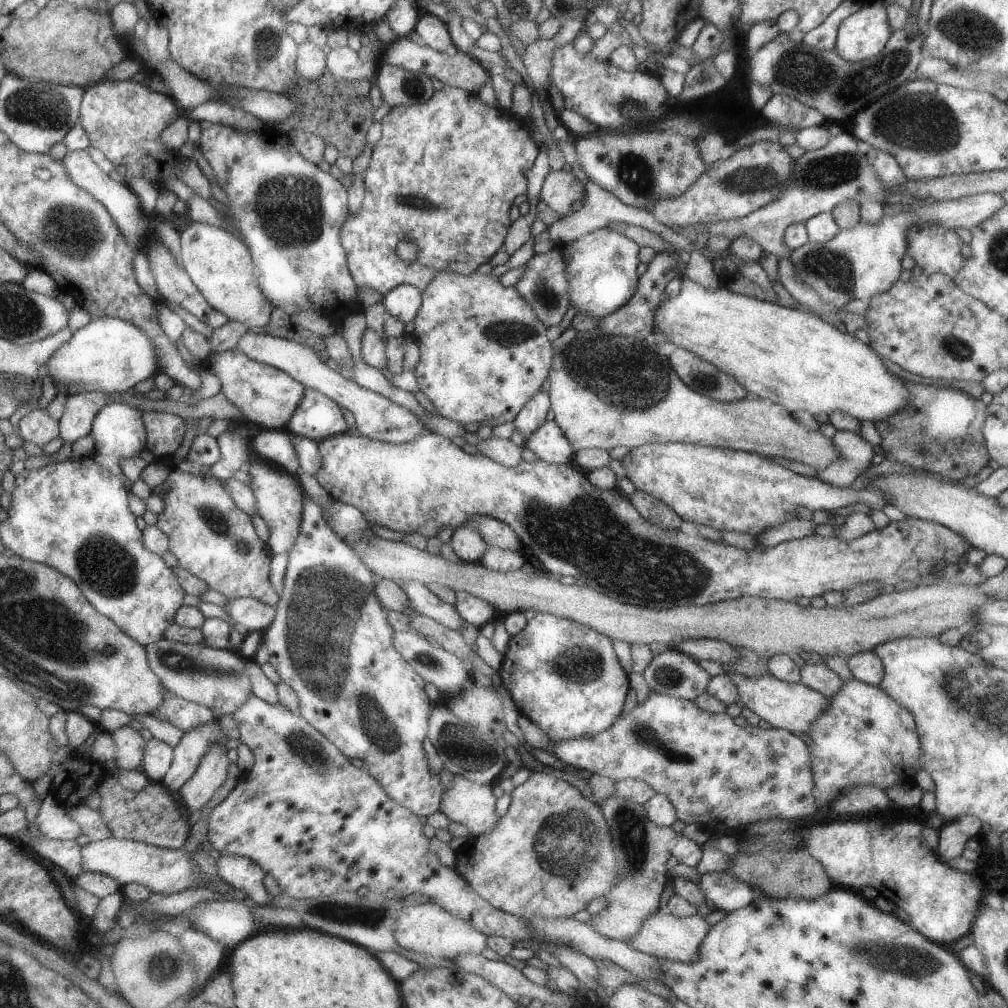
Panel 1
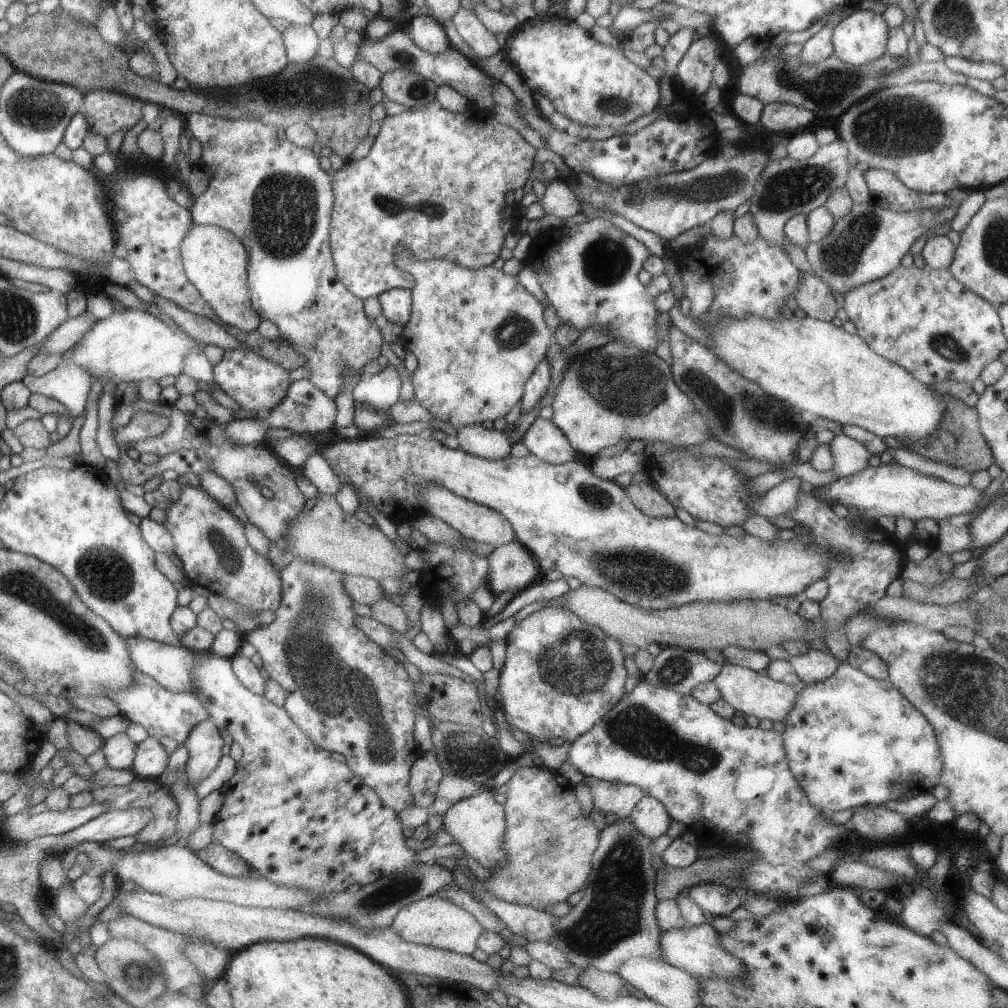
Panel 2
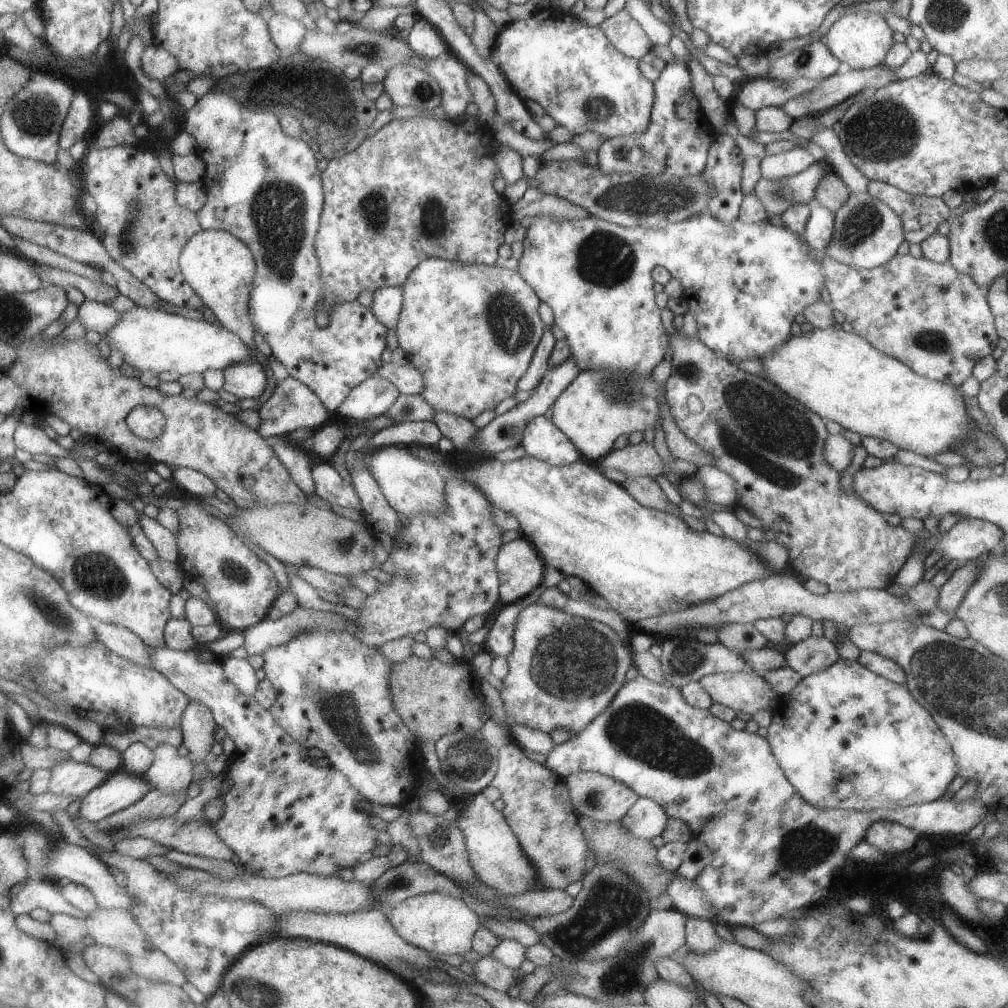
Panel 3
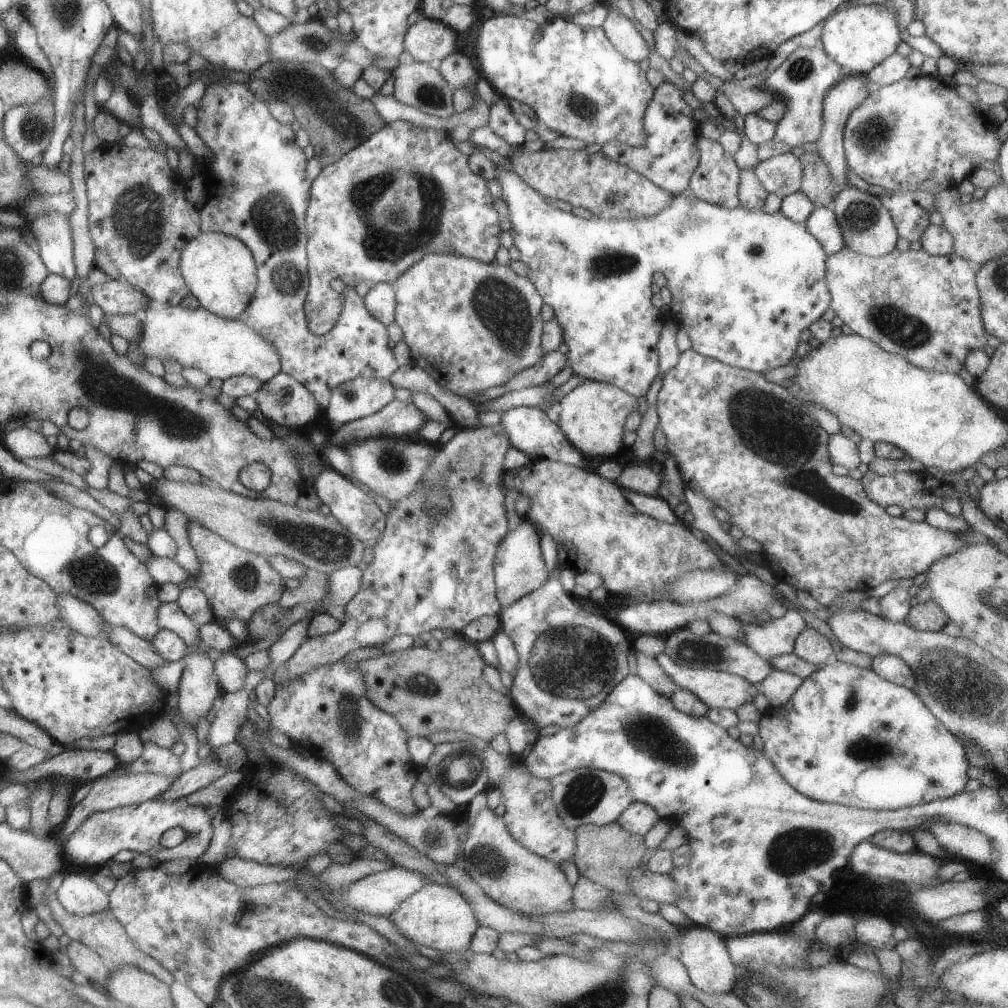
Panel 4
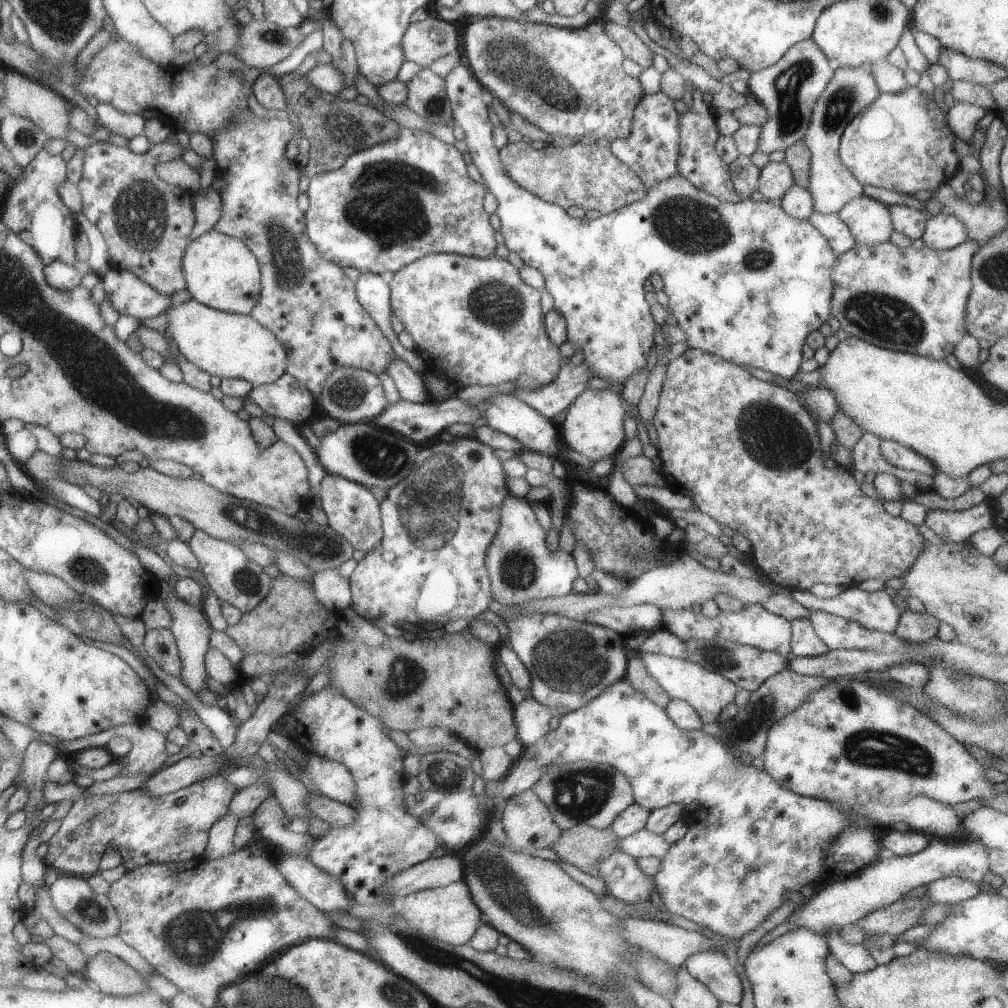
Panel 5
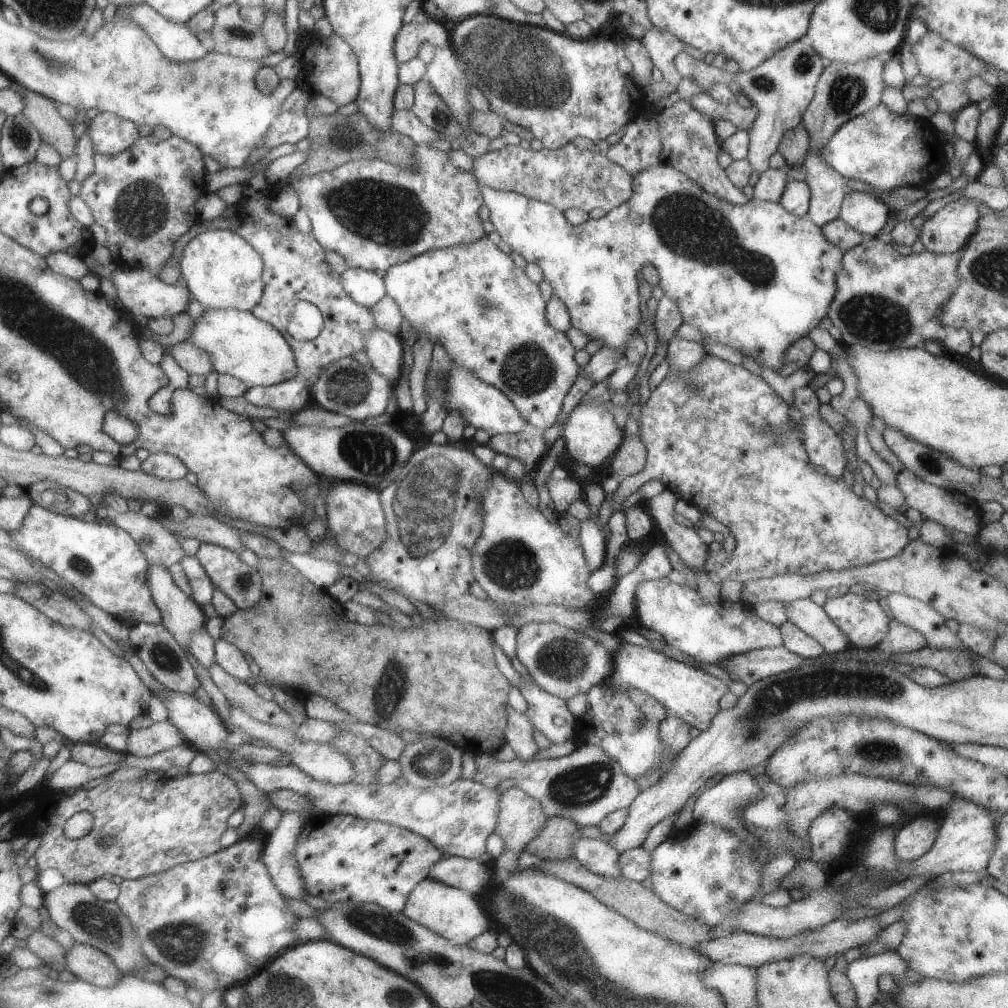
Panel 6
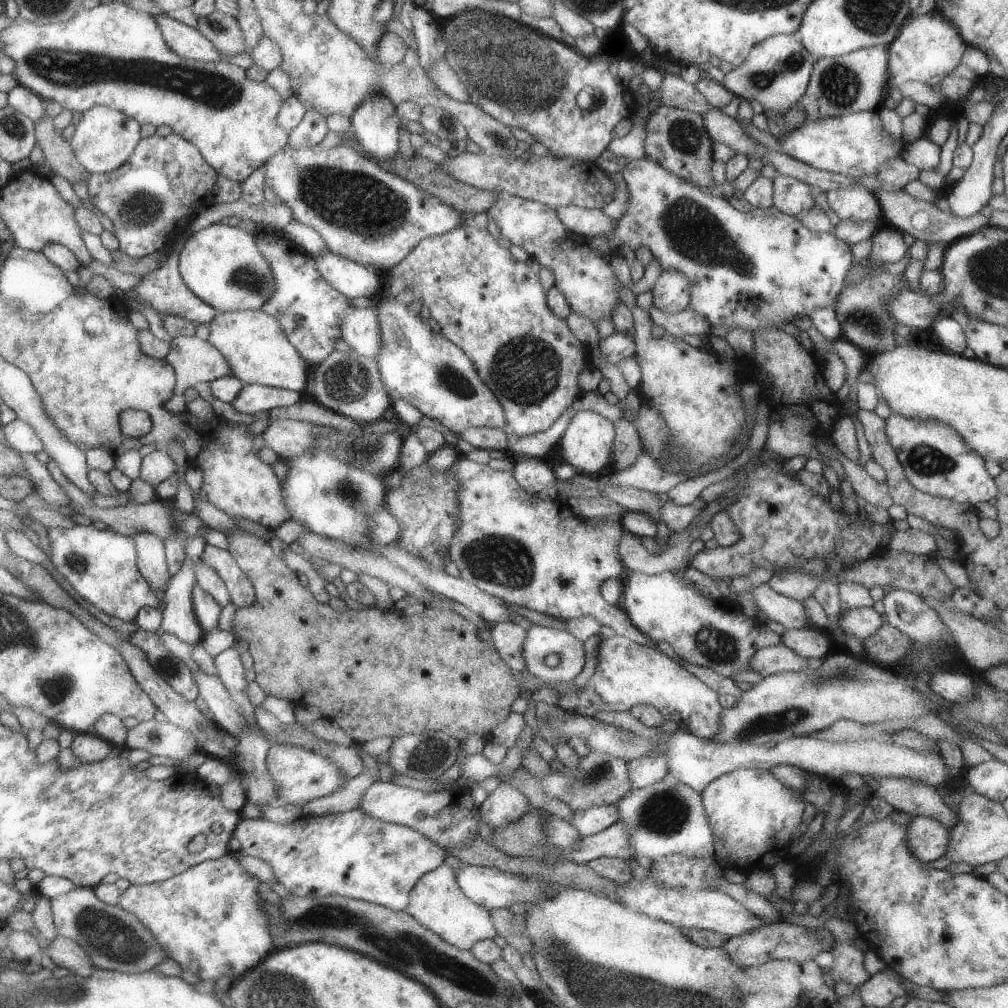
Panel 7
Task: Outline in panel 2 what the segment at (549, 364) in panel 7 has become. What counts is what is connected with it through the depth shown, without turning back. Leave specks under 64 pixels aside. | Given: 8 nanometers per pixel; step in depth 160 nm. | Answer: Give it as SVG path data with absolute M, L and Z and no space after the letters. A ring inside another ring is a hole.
M398 245L395 248L396 266L404 272L410 273L415 280L412 291L412 308L409 323L405 324L402 336L402 343L405 350L413 352L416 355L418 365L416 370L411 374L415 400L435 418L436 421L448 423L458 430L466 425L481 425L486 420L496 420L504 418L516 404L521 400L525 393L525 384L529 381L532 373L539 366L541 361L546 359L546 351L551 345L553 331L548 328L545 318L543 317L543 304L534 297L524 286L516 282L516 276L506 275L502 269L496 269L493 265L479 269L469 269L457 265L455 262L446 259L434 259L421 261L412 256L411 250Z

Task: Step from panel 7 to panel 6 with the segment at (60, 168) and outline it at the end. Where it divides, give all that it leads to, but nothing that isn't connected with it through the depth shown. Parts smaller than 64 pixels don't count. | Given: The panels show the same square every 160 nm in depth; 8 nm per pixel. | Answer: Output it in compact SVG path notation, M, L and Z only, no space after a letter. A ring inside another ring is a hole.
M12 82L9 86L24 99L22 114L38 129L43 142L54 147L63 159L75 154L76 138L73 125L62 118L57 102Z

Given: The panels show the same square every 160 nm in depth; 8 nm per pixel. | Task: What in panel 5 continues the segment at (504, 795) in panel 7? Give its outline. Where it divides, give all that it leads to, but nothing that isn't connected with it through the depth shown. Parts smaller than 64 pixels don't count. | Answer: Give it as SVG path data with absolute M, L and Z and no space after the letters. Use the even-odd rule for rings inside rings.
M532 789L513 794L509 799L505 800L501 821L508 844L525 852L551 848L562 836L562 830L553 819L550 809Z

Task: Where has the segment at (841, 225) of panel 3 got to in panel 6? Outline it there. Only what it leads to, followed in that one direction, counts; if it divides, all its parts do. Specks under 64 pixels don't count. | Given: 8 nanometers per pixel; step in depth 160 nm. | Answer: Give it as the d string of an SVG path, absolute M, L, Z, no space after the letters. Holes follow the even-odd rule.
M852 191L844 197L839 217L864 236L876 237L891 214L890 208L879 197Z

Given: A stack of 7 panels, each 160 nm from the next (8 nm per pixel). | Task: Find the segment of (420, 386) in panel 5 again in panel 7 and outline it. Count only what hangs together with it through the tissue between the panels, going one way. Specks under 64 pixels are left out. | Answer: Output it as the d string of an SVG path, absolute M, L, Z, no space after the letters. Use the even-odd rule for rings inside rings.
M354 307L348 316L344 316L342 339L361 356L376 358L380 354L382 336L380 336L380 320L372 307Z

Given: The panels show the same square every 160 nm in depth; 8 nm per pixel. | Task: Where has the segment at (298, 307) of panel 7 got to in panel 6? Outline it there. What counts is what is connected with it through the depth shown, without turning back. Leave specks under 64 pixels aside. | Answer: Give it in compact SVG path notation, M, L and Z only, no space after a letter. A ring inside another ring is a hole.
M302 111L281 112L271 123L259 147L252 149L244 168L250 168L252 176L242 184L242 196L236 203L240 226L235 233L251 244L262 257L263 295L260 302L251 310L252 314L274 326L285 336L295 354L297 378L312 386L324 369L335 360L352 357L367 347L367 336L376 327L370 308L358 304L344 290L340 276L326 261L325 248L314 235L306 234L296 227L293 217L281 215L269 207L276 196L278 186L266 177L267 166L260 166L260 160L276 146L284 143L297 143L308 137L309 118ZM298 301L315 304L322 313L322 332L309 341L296 340L289 334L291 309Z

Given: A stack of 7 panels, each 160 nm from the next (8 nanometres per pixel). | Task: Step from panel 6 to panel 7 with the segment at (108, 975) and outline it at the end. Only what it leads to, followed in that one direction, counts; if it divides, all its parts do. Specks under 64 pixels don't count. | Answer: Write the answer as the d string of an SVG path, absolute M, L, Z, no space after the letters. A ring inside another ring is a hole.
M58 936L52 942L47 942L45 946L49 947L50 957L57 966L68 968L75 975L89 977L98 969L93 965L88 953L69 938Z

